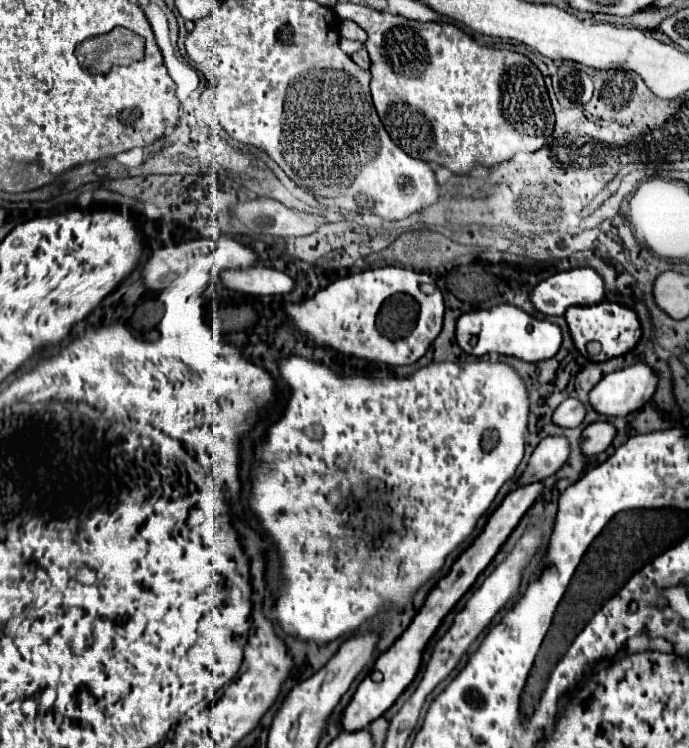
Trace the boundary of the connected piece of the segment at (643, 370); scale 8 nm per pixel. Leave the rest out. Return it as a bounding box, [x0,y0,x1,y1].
[589,363,657,417]

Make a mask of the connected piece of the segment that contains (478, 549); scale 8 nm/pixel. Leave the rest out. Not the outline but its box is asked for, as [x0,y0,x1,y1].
[341,483,543,731]

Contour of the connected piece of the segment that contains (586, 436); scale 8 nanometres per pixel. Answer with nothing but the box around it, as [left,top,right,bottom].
[579,421,615,457]

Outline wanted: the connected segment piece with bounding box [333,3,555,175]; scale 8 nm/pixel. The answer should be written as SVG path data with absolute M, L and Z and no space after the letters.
M337 3L333 9L341 19L351 19L355 21L361 29L367 31L369 39L365 43L369 57L371 57L371 95L373 95L373 103L375 109L387 129L387 133L391 135L391 139L411 157L427 161L427 163L437 163L447 167L451 173L455 175L469 175L473 171L473 167L481 165L481 167L493 167L499 165L507 159L511 159L515 153L523 151L523 153L533 153L537 149L543 147L543 143L547 141L547 137L553 133L555 127L555 117L553 117L553 109L551 109L551 101L543 83L543 75L541 71L521 53L515 51L499 51L499 49L491 49L491 47L481 47L477 45L467 33L463 33L459 27L451 25L451 23L421 23L421 21L409 21L401 15L391 15L391 13L383 13L383 11L375 11L371 7L363 7L363 5L355 5L355 3Z

